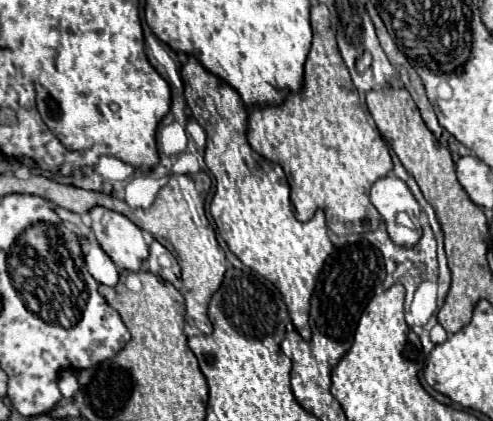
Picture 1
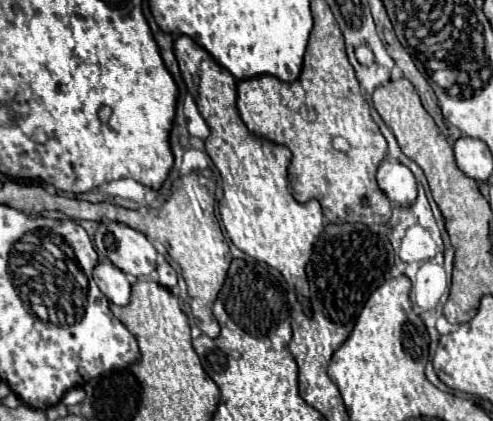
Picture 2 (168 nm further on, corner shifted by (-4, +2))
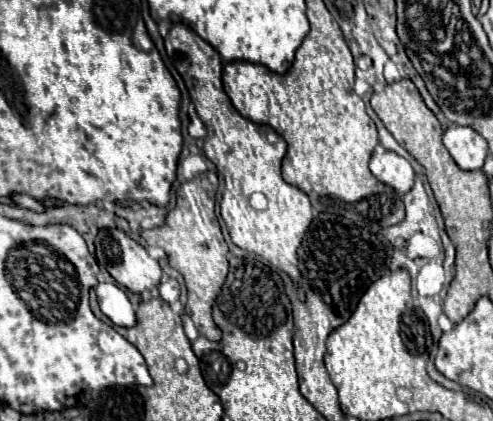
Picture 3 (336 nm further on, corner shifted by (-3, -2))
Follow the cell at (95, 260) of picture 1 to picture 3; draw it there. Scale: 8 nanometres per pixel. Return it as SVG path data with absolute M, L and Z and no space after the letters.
M98 284L96 286L96 296L98 296L98 306L104 316L112 320L116 326L132 328L136 324L134 308L126 296L126 292L116 286L116 284Z

